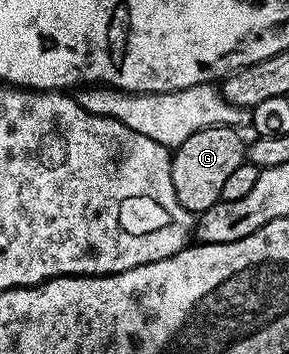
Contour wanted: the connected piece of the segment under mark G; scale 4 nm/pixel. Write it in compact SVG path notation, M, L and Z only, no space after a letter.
M209 127L205 131L197 131L197 135L189 135L189 139L172 152L173 191L177 191L177 199L185 211L198 215L220 201L221 190L225 188L229 175L245 163L247 145L243 136L237 129Z

